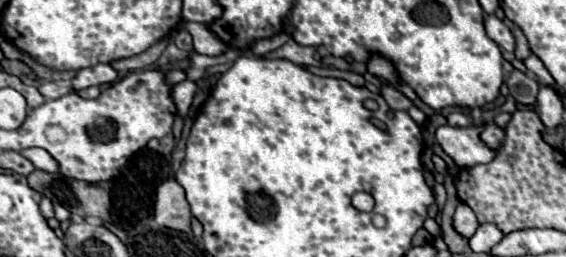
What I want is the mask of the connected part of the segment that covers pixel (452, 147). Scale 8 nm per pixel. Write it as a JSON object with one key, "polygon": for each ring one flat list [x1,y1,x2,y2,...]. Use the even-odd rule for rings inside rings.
{"polygon":[[440,126,436,130,436,140,442,150,456,162,460,168,470,168,474,164,490,162,496,156,496,150,490,150,480,140,480,128,454,128,454,126]]}

